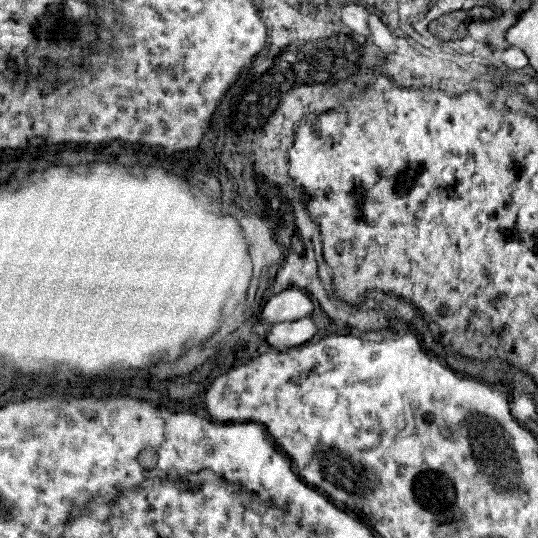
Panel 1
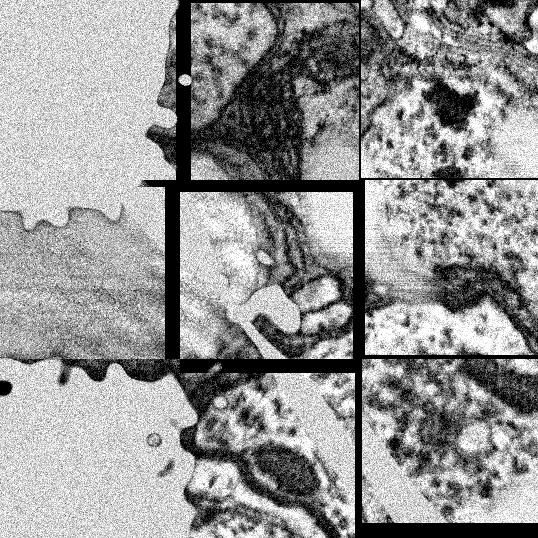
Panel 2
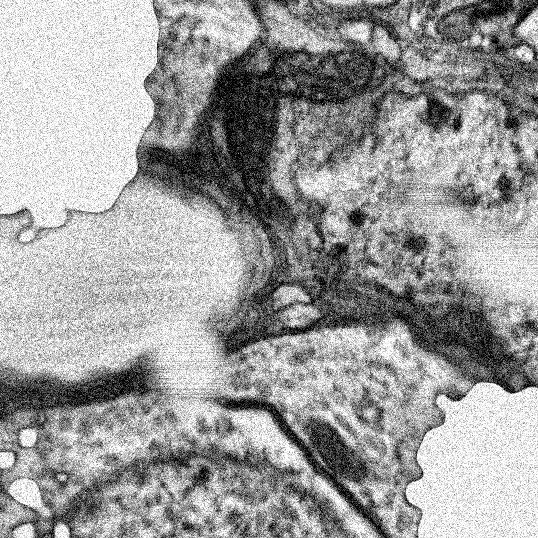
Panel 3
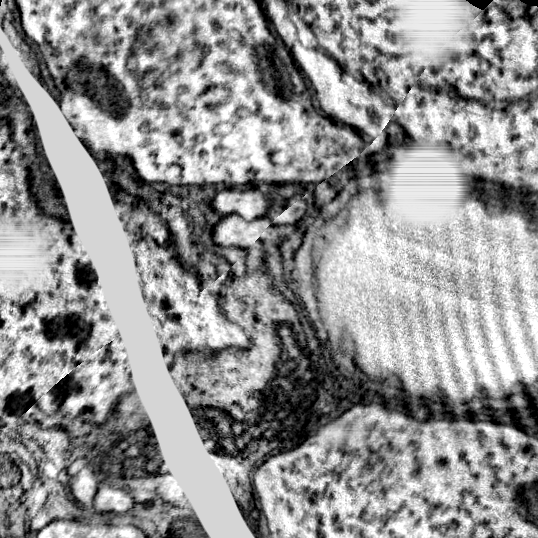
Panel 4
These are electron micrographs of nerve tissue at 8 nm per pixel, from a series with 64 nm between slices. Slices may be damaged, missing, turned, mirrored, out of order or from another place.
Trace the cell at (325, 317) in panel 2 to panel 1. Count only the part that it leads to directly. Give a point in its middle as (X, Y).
(283, 337)

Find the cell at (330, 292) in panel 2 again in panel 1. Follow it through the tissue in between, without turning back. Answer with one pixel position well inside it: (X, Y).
(292, 305)

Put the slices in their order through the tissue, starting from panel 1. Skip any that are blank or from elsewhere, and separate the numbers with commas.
1, 3, 4, 2

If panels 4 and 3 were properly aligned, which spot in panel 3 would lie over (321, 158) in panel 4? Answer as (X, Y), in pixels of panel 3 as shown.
(252, 364)

